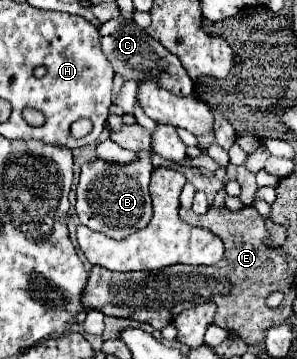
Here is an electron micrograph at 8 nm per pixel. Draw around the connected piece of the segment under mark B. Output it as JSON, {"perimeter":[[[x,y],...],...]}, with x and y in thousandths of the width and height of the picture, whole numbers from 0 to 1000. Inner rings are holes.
{"perimeter":[[[468,426],[468,443],[434,460],[347,454],[340,443],[300,448],[273,465],[273,499],[259,515],[259,599],[266,616],[306,643],[340,643],[374,666],[421,666],[508,616],[515,571],[502,549],[508,493],[502,426]]]}

